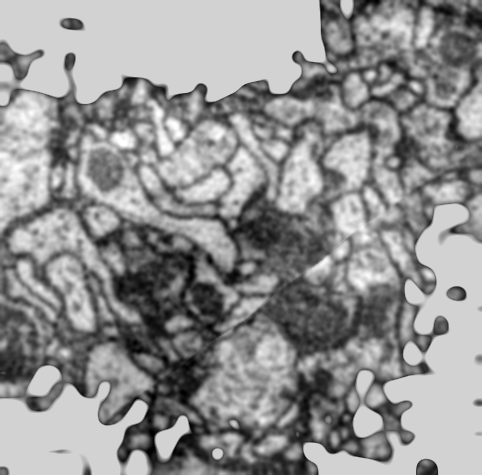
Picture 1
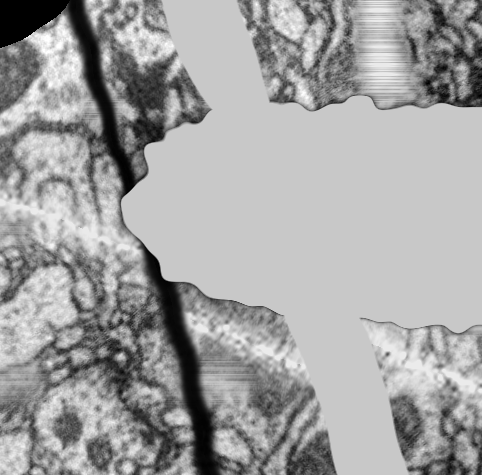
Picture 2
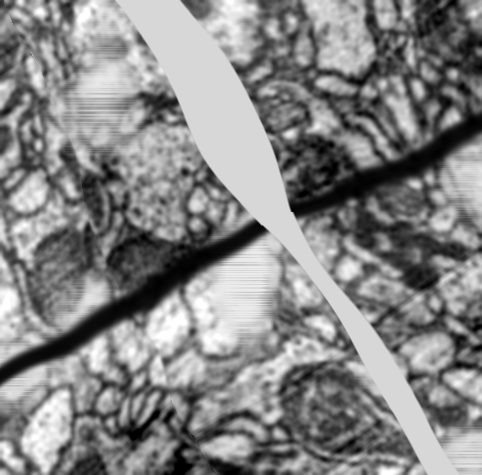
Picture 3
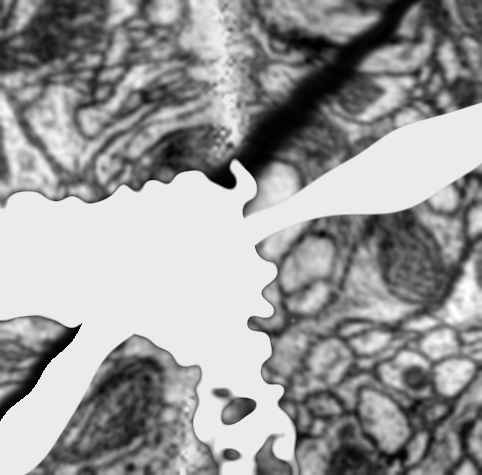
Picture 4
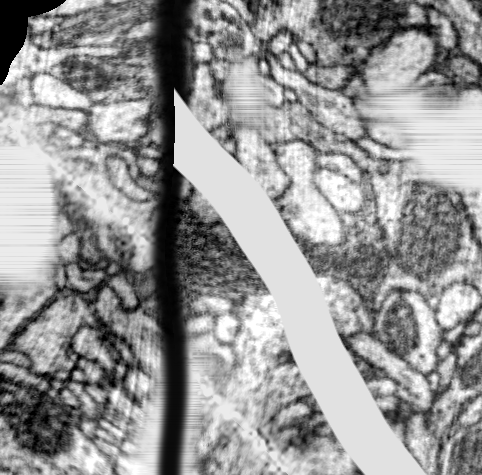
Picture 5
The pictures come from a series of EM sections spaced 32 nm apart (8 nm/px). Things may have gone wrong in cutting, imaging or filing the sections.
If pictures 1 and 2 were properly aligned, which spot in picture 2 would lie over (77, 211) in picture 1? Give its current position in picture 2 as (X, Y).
(92, 148)

